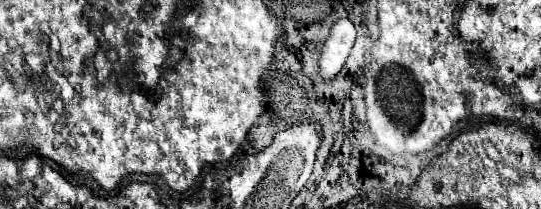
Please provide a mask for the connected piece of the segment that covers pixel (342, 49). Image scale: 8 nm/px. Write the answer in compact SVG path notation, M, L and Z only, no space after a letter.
M339 19L329 33L329 39L323 45L319 57L319 71L325 73L325 79L335 79L341 71L351 47L355 43L355 27L349 19Z

